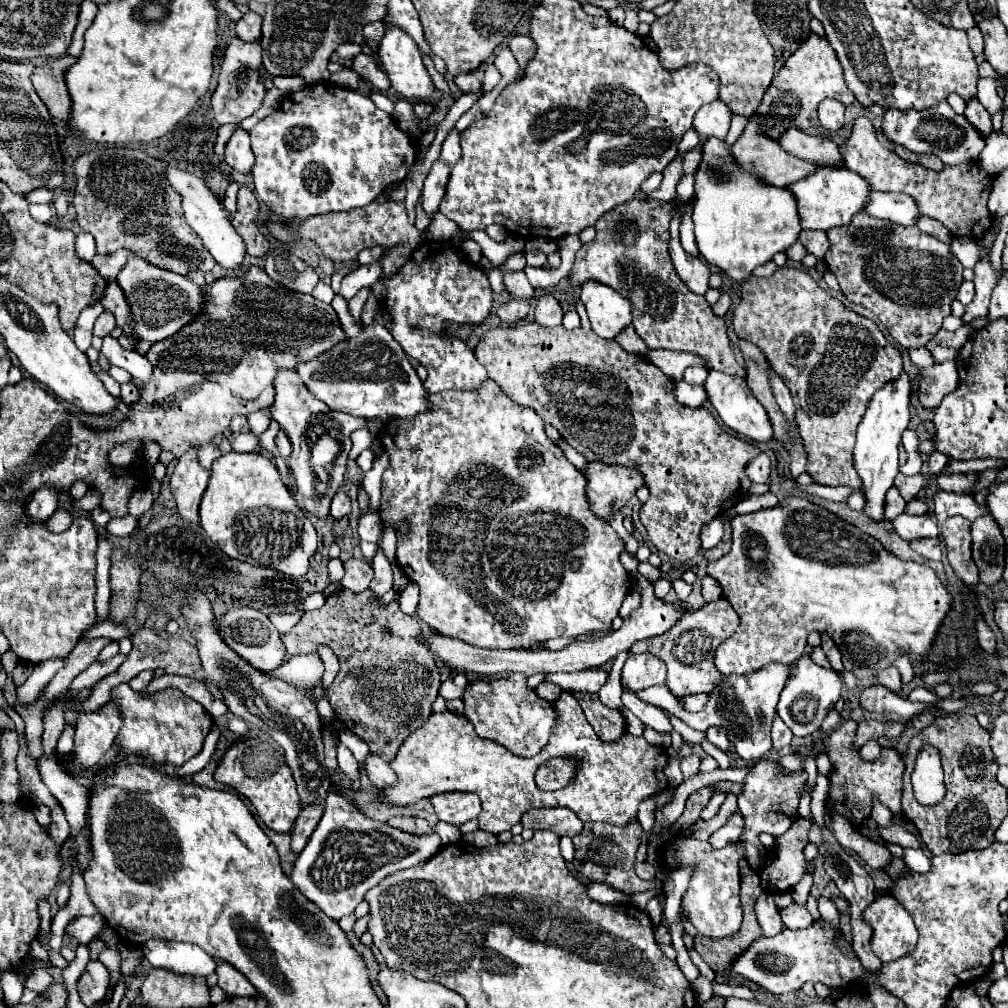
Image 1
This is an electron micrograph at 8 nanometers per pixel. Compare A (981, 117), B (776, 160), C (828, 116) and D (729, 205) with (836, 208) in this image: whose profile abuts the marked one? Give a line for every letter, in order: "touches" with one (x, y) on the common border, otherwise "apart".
A: apart
B: touches (805, 176)
C: apart
D: touches (796, 207)

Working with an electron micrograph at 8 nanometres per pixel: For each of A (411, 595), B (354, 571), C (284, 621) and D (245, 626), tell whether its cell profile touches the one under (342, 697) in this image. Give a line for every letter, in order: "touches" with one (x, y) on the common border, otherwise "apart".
A: touches (401, 608)
B: touches (354, 590)
C: touches (294, 624)
D: touches (284, 646)

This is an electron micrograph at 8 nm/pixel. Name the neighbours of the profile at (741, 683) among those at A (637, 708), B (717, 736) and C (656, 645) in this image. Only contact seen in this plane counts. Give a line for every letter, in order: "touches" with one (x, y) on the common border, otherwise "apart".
A: touches (646, 702)
B: touches (724, 731)
C: touches (672, 692)

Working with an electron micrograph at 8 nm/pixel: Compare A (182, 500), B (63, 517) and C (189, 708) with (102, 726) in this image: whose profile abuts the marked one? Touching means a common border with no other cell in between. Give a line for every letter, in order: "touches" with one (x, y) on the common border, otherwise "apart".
A: apart
B: apart
C: touches (120, 720)

